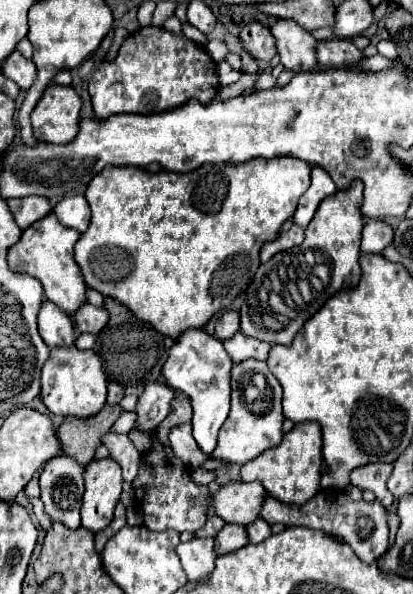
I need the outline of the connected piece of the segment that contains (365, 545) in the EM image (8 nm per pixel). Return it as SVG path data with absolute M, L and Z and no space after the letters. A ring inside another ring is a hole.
M321 489L311 501L303 505L289 505L281 503L273 497L263 499L263 511L261 517L273 525L273 523L283 523L287 527L291 525L301 525L301 527L311 527L311 529L321 529L337 539L343 539L349 543L359 559L365 563L373 563L379 559L387 549L389 549L389 523L387 523L387 511L385 507L375 499L375 501L353 501L345 497L343 493L335 493L329 489Z

